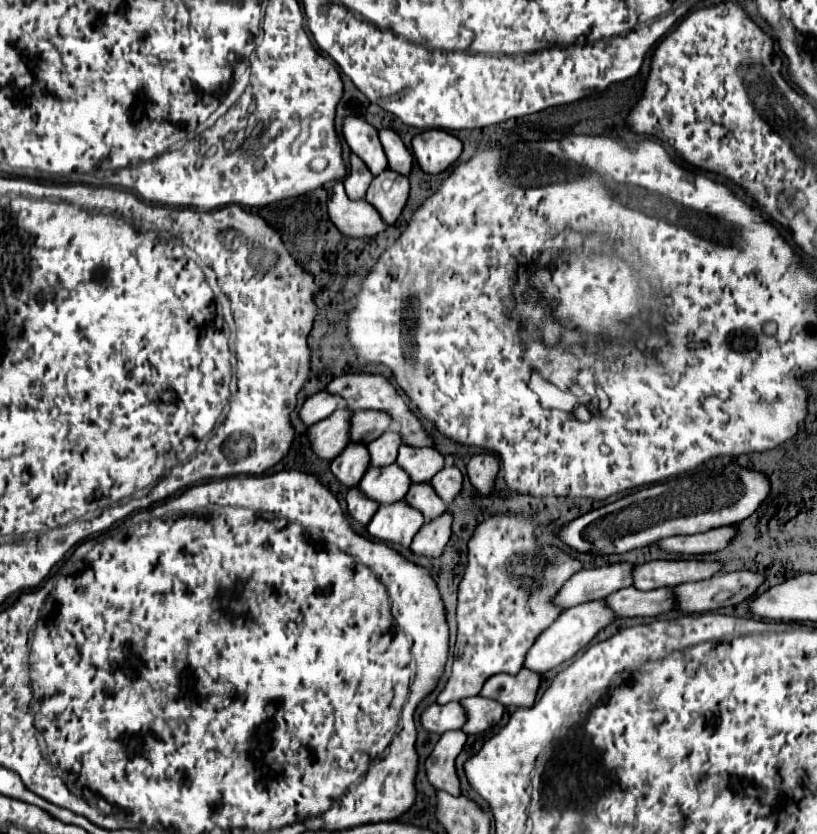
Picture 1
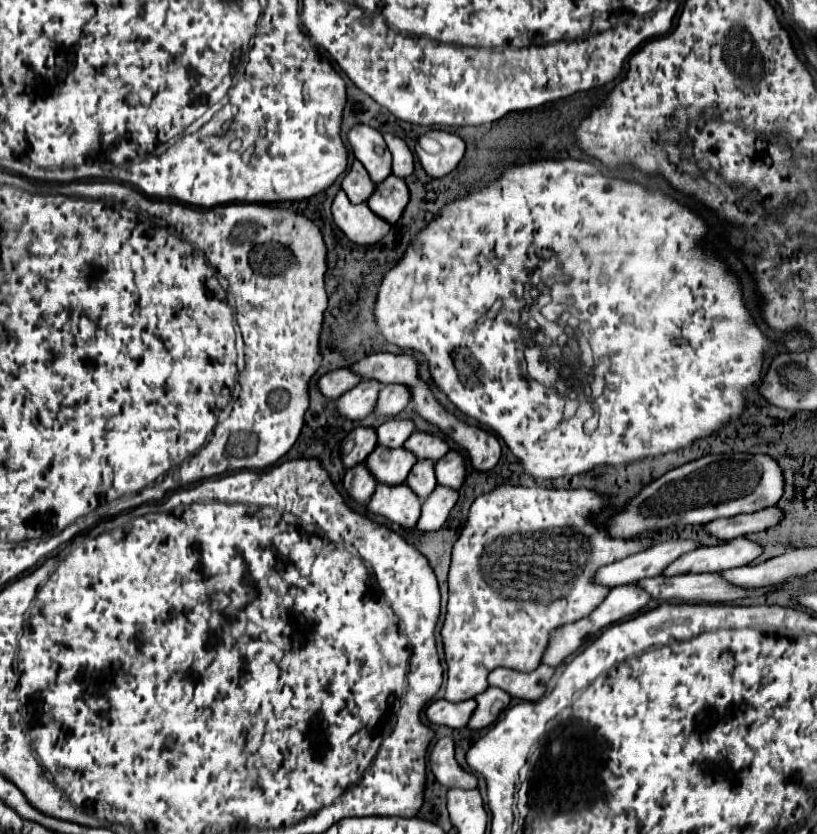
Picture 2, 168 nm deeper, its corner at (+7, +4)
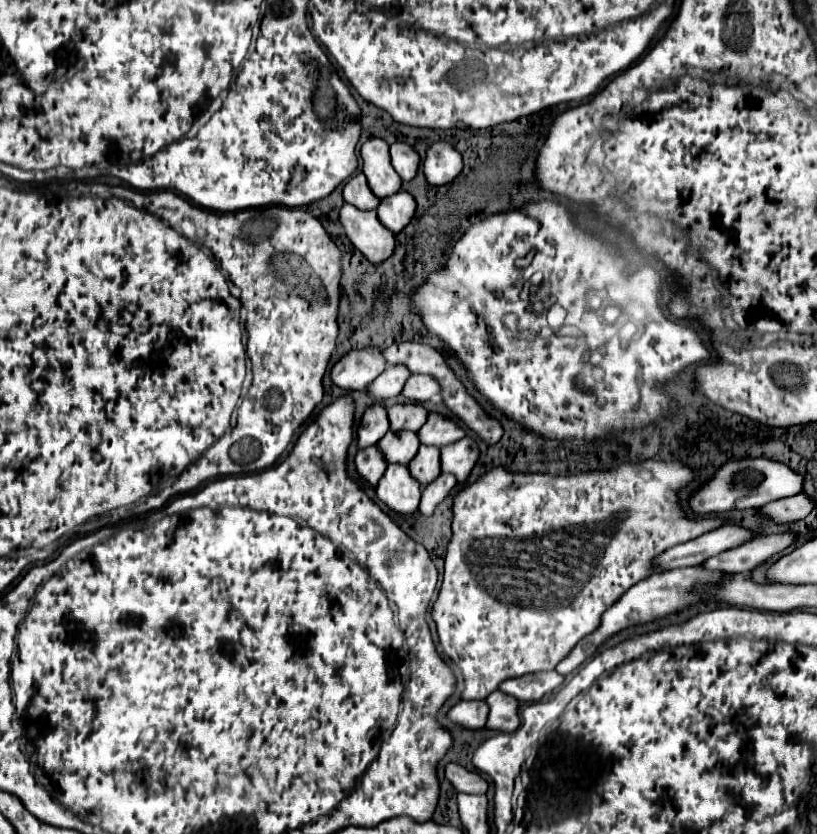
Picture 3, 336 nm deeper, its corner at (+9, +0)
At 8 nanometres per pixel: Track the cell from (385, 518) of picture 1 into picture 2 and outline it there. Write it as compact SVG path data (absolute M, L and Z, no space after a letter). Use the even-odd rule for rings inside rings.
M407 483L379 485L367 509L373 515L383 515L393 523L411 529L417 525L421 499L407 487Z

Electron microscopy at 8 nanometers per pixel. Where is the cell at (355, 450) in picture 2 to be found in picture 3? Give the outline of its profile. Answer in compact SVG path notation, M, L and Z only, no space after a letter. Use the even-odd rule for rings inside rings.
M381 405L369 407L357 429L357 449L375 445L387 431L389 431L389 419L387 419L385 407Z

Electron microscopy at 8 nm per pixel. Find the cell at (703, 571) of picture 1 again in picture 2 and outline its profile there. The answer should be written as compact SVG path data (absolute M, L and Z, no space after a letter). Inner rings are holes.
M735 537L727 543L715 547L699 547L693 553L685 553L675 559L663 575L681 575L681 573L711 573L725 571L753 563L763 553L763 547L747 537Z

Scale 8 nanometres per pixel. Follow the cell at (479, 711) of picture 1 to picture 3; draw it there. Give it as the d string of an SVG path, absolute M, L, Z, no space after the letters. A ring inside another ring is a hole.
M493 691L485 701L489 705L489 717L485 723L487 729L513 731L519 725L519 715L517 715L519 701L515 697L501 691Z

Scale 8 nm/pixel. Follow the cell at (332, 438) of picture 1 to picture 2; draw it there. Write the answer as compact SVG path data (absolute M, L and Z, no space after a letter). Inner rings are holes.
M377 379L361 381L357 387L339 397L337 411L347 419L365 419L375 409L381 387L383 383Z

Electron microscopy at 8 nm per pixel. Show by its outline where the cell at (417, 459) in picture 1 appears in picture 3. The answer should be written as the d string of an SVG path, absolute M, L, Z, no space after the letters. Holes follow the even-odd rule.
M431 413L427 417L427 423L421 427L421 431L417 433L419 443L423 445L431 445L431 447L445 447L449 443L455 443L459 439L465 437L465 429L459 427L457 423L443 419L437 413Z

